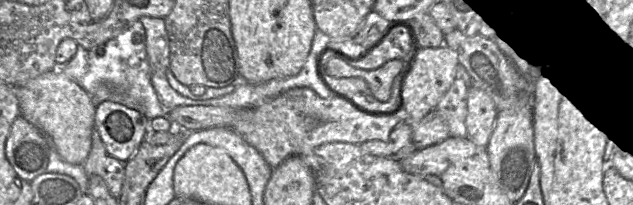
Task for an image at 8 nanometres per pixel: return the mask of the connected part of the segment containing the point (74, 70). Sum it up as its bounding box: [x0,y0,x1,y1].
[58,20,168,120]

